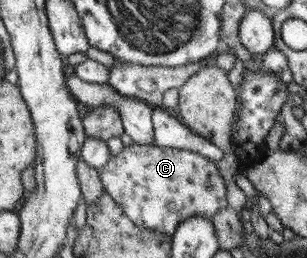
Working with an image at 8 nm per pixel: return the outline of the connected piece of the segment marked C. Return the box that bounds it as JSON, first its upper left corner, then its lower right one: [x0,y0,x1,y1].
[98,144,226,236]

